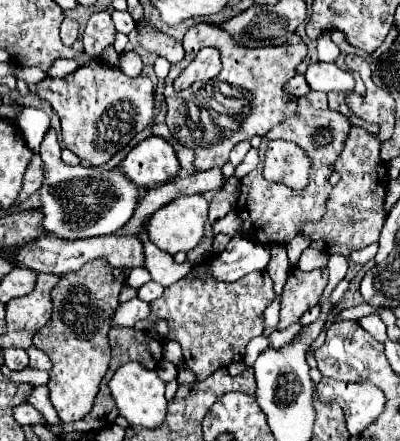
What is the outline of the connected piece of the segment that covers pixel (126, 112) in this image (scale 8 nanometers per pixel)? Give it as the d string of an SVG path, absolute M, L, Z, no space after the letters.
M101 58L91 60L65 78L45 78L33 84L31 92L47 100L59 114L63 146L91 166L103 166L113 156L113 150L129 144L157 114L153 82L145 74L131 78Z

